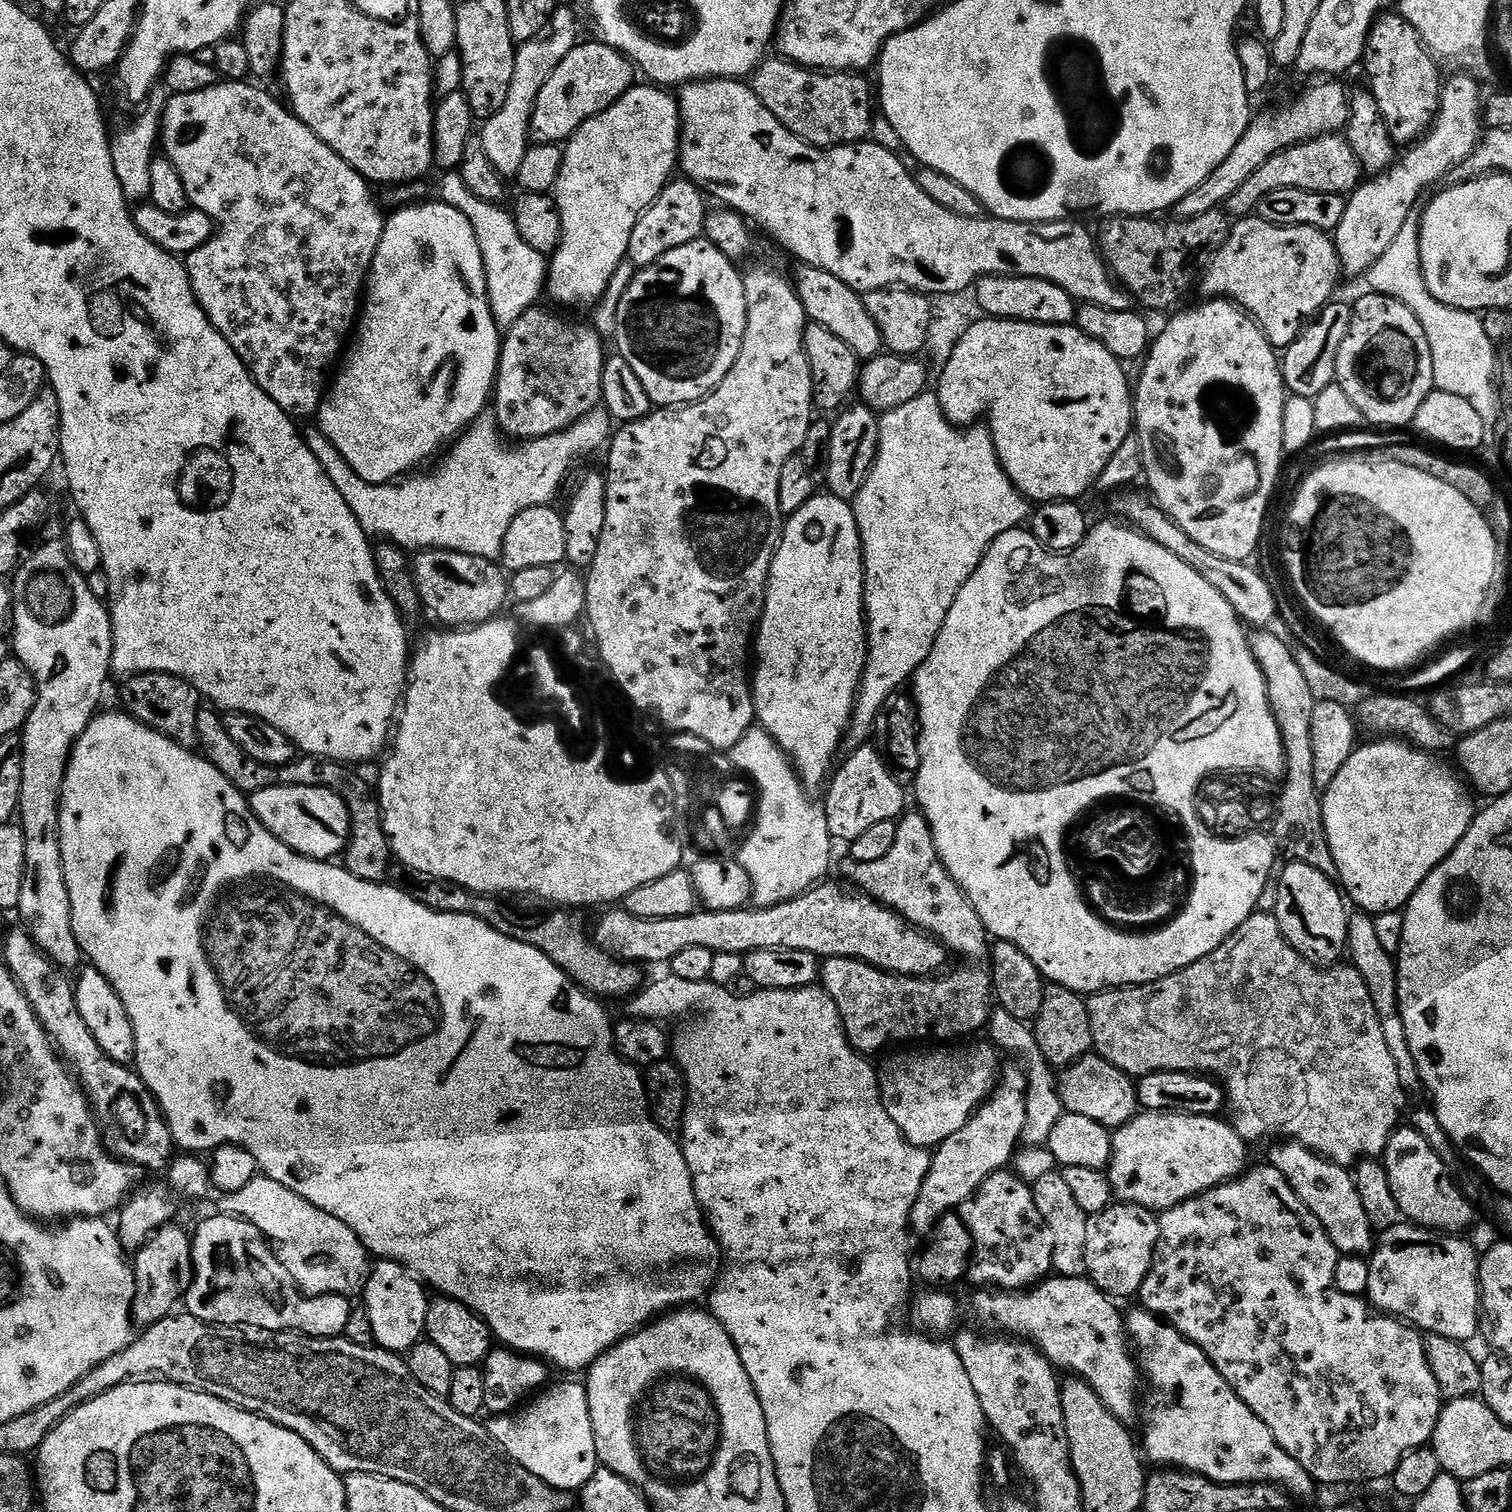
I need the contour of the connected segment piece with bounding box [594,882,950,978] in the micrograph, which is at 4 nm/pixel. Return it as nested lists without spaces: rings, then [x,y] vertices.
[[[820,882],[815,887],[802,893],[793,900],[769,908],[745,906],[734,910],[709,912],[697,910],[682,918],[662,918],[661,920],[639,920],[623,910],[608,910],[594,928],[596,945],[606,950],[618,960],[627,960],[630,964],[649,966],[648,964],[667,965],[674,954],[690,950],[690,946],[703,946],[706,950],[728,956],[743,957],[754,950],[806,950],[818,958],[837,956],[861,960],[870,966],[890,972],[894,976],[918,976],[932,978],[945,971],[944,963],[950,959],[950,953],[939,940],[926,932],[921,932],[915,924],[899,916],[893,908],[887,908],[872,896],[865,896],[859,890],[840,884]]]

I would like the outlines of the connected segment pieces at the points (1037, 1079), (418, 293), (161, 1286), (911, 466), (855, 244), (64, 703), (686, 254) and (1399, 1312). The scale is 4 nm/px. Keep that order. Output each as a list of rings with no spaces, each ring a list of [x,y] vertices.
[[[999,1006],[995,1007],[989,1016],[986,1032],[989,1032],[989,1041],[997,1049],[1012,1052],[1024,1060],[1022,1066],[1027,1078],[1026,1126],[1023,1127],[1021,1141],[1027,1147],[1047,1145],[1051,1130],[1064,1115],[1055,1069],[1051,1067],[1044,1054],[1042,1054],[1033,1029],[1025,1021],[1015,1018]]]
[[[443,202],[435,203],[401,209],[387,217],[384,233],[378,242],[378,250],[374,254],[372,269],[368,272],[366,295],[362,300],[362,311],[358,317],[358,331],[354,336],[356,349],[353,350],[352,356],[343,357],[342,363],[327,389],[324,401],[320,403],[318,413],[320,431],[338,450],[338,454],[342,454],[342,458],[346,458],[346,462],[352,470],[371,484],[391,484],[415,473],[419,469],[416,468],[419,464],[426,463],[440,447],[442,447],[441,449],[445,447],[444,440],[455,441],[468,425],[473,424],[482,415],[487,409],[484,407],[487,404],[489,407],[490,397],[494,392],[496,367],[500,365],[502,332],[488,305],[488,283],[480,247],[470,222],[457,208],[452,208]]]
[[[169,1222],[158,1229],[155,1234],[149,1236],[148,1241],[135,1253],[132,1279],[134,1281],[134,1295],[130,1300],[130,1315],[133,1321],[147,1326],[161,1320],[163,1316],[169,1315],[172,1308],[178,1304],[178,1288],[176,1292],[176,1275],[180,1267],[185,1267],[186,1257],[190,1252],[190,1236],[186,1231]]]
[[[926,391],[918,398],[906,402],[906,406],[898,406],[898,410],[890,410],[880,416],[880,445],[872,472],[866,478],[862,490],[858,493],[852,504],[852,513],[856,515],[858,534],[864,551],[864,614],[866,617],[866,635],[868,638],[868,657],[864,663],[864,673],[860,679],[860,692],[856,695],[856,710],[852,714],[852,723],[846,733],[846,740],[849,745],[859,746],[869,743],[871,732],[874,732],[876,715],[886,706],[890,697],[897,695],[900,688],[909,683],[916,675],[917,670],[930,658],[930,650],[934,650],[934,642],[946,622],[946,614],[950,614],[950,606],[954,606],[954,598],[958,598],[958,590],[966,586],[970,574],[978,570],[986,550],[1002,534],[1006,534],[1012,528],[1021,527],[1029,519],[1030,504],[1024,499],[1014,482],[1004,473],[1000,459],[994,446],[992,433],[984,426],[960,427],[951,424],[940,405],[939,395]]]
[[[698,80],[690,84],[685,84],[679,89],[678,92],[678,105],[679,105],[679,117],[682,125],[682,131],[680,134],[680,149],[678,151],[678,168],[687,179],[691,180],[693,184],[697,184],[700,189],[706,190],[709,197],[712,196],[716,200],[721,200],[725,209],[739,212],[744,217],[745,221],[757,224],[760,228],[765,228],[786,251],[792,256],[797,256],[801,261],[801,265],[809,268],[817,268],[818,270],[826,270],[826,274],[834,274],[834,278],[842,278],[842,282],[846,282],[846,286],[850,286],[854,291],[858,293],[873,292],[874,290],[882,290],[883,288],[908,288],[911,292],[921,292],[922,295],[929,298],[935,298],[938,295],[954,294],[955,291],[968,292],[969,289],[975,285],[976,281],[981,280],[983,276],[1025,276],[1026,278],[1042,278],[1046,282],[1054,282],[1054,286],[1062,286],[1062,290],[1066,290],[1066,294],[1070,294],[1072,299],[1079,302],[1080,304],[1093,304],[1094,306],[1102,306],[1106,310],[1122,310],[1129,311],[1133,307],[1134,301],[1123,288],[1120,287],[1119,283],[1114,279],[1111,272],[1108,270],[1108,265],[1104,262],[1104,257],[1100,254],[1097,241],[1083,228],[1082,225],[1076,224],[1075,219],[1069,218],[1066,220],[1051,220],[1050,222],[1042,222],[1041,224],[1031,224],[1030,222],[1018,222],[1017,220],[998,220],[995,218],[977,218],[971,220],[965,216],[959,216],[954,214],[950,210],[946,210],[942,206],[938,206],[938,202],[934,202],[934,198],[927,197],[926,194],[922,194],[922,190],[916,182],[916,177],[908,168],[891,152],[888,148],[883,148],[880,144],[872,144],[873,142],[861,142],[858,144],[842,144],[838,148],[818,148],[814,144],[808,144],[802,138],[798,138],[790,130],[786,130],[786,126],[782,126],[782,122],[778,122],[778,118],[774,118],[774,114],[770,114],[770,110],[766,110],[766,106],[762,106],[762,102],[756,97],[755,92],[752,91],[751,87],[747,83],[741,82],[740,80]]]
[[[40,548],[32,557],[25,559],[20,567],[16,569],[10,580],[10,591],[12,594],[13,608],[12,615],[12,648],[15,659],[24,663],[25,668],[32,677],[36,679],[36,701],[34,710],[30,710],[28,721],[24,723],[22,729],[22,743],[24,750],[22,752],[22,794],[20,795],[20,811],[18,813],[18,826],[24,832],[24,841],[26,842],[26,862],[24,863],[24,877],[22,878],[22,894],[18,894],[18,915],[22,923],[23,931],[40,948],[47,956],[59,964],[61,968],[71,969],[71,964],[76,964],[82,960],[80,944],[76,941],[74,926],[72,925],[72,903],[70,902],[70,890],[66,882],[64,873],[64,859],[62,858],[62,846],[60,845],[60,792],[64,788],[64,775],[68,769],[68,759],[72,757],[72,745],[80,739],[80,735],[88,729],[88,724],[97,715],[96,707],[100,704],[100,699],[104,696],[104,687],[108,684],[108,676],[113,675],[112,671],[112,614],[107,603],[104,604],[96,597],[94,589],[88,585],[89,577],[83,572],[79,572],[72,565],[72,559],[68,557],[67,551],[60,548]]]
[[[701,238],[686,246],[678,246],[678,250],[670,250],[670,254],[662,254],[662,258],[658,258],[658,262],[641,268],[635,273],[633,281],[630,282],[626,294],[623,294],[618,305],[617,334],[614,346],[616,346],[615,351],[619,356],[626,358],[626,362],[630,362],[630,370],[634,370],[634,374],[638,374],[638,382],[642,382],[642,390],[646,390],[653,405],[675,408],[685,404],[695,404],[696,401],[709,396],[722,382],[722,378],[726,378],[726,374],[730,374],[730,370],[738,358],[738,350],[742,350],[742,338],[746,334],[746,314],[748,313],[744,276],[736,268],[739,267],[729,260],[728,256],[722,254],[708,239]]]
[[[1401,1222],[1379,1233],[1369,1257],[1366,1299],[1377,1313],[1394,1316],[1426,1334],[1459,1344],[1476,1338],[1480,1325],[1479,1255],[1456,1234],[1429,1232]]]

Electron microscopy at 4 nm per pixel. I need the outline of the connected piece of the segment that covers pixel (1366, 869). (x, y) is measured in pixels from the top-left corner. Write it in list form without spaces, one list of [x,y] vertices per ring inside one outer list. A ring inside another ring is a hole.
[[[1380,738],[1372,743],[1376,744],[1361,743],[1355,749],[1351,758],[1342,766],[1342,770],[1339,770],[1338,776],[1322,792],[1322,799],[1324,801],[1326,838],[1330,842],[1330,850],[1334,854],[1339,887],[1343,889],[1347,899],[1353,905],[1356,903],[1355,907],[1359,911],[1369,914],[1379,914],[1382,912],[1398,912],[1407,905],[1409,898],[1418,890],[1418,886],[1422,886],[1422,882],[1450,855],[1454,850],[1454,846],[1458,846],[1458,842],[1462,842],[1462,838],[1466,834],[1468,827],[1472,824],[1472,819],[1475,818],[1478,808],[1477,805],[1472,805],[1473,793],[1466,787],[1465,781],[1455,771],[1452,773],[1440,761],[1443,759],[1426,752],[1421,752],[1419,748],[1412,747],[1411,744],[1400,738]]]

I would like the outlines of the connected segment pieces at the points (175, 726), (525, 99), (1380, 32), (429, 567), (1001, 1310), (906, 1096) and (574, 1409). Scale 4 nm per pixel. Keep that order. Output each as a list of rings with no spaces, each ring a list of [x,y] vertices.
[[[165,672],[139,673],[127,679],[125,684],[122,690],[123,707],[137,720],[171,736],[177,744],[192,746],[192,743],[197,743],[196,719],[200,716],[202,697],[192,684]]]
[[[564,6],[557,7],[556,11],[548,17],[548,24],[537,36],[519,45],[514,58],[514,78],[510,78],[510,94],[506,94],[506,102],[502,110],[494,114],[489,120],[483,121],[478,139],[485,158],[492,169],[502,177],[514,178],[522,167],[522,158],[526,158],[530,147],[530,133],[528,123],[534,114],[534,102],[538,98],[538,90],[546,86],[546,78],[554,74],[554,66],[570,54],[570,50],[578,43],[576,37],[576,16]]]
[[[1384,14],[1373,24],[1368,41],[1364,47],[1362,69],[1368,75],[1367,87],[1378,102],[1378,110],[1382,110],[1382,118],[1390,130],[1390,138],[1397,146],[1412,146],[1431,128],[1436,111],[1440,108],[1440,90],[1442,72],[1436,67],[1431,54],[1420,39],[1418,30],[1410,25],[1399,14]]]
[[[442,548],[424,550],[415,557],[411,565],[412,577],[416,579],[416,589],[420,595],[421,605],[428,608],[441,620],[441,625],[452,630],[463,630],[469,626],[487,624],[489,620],[497,619],[504,608],[504,603],[509,603],[510,593],[508,590],[509,577],[505,569],[496,560],[478,558],[474,554],[458,554],[446,552]]]
[[[1053,1275],[1051,1278],[1045,1278],[1039,1284],[1027,1290],[980,1290],[975,1293],[977,1296],[972,1300],[972,1308],[976,1311],[976,1320],[981,1324],[979,1327],[984,1330],[995,1330],[1000,1334],[1007,1334],[1012,1338],[1019,1338],[1024,1342],[1031,1342],[1035,1347],[1040,1349],[1041,1354],[1052,1363],[1052,1367],[1059,1370],[1061,1373],[1071,1373],[1073,1377],[1085,1380],[1087,1384],[1092,1387],[1094,1394],[1098,1394],[1102,1398],[1102,1402],[1109,1408],[1110,1411],[1120,1420],[1131,1422],[1132,1419],[1137,1419],[1138,1416],[1138,1396],[1136,1400],[1136,1391],[1139,1390],[1140,1384],[1142,1388],[1142,1373],[1138,1367],[1137,1361],[1134,1359],[1133,1353],[1130,1351],[1130,1341],[1126,1331],[1126,1322],[1122,1317],[1122,1312],[1115,1308],[1117,1305],[1113,1303],[1109,1297],[1098,1290],[1098,1286],[1094,1286],[1091,1280],[1085,1278],[1083,1275],[1076,1275],[1072,1277],[1064,1277],[1060,1275]]]
[[[991,1043],[976,1044],[973,1048],[956,1048],[960,1046],[952,1046],[949,1052],[908,1052],[904,1057],[896,1056],[883,1069],[879,1069],[880,1077],[880,1097],[886,1106],[886,1110],[890,1114],[890,1118],[894,1118],[894,1122],[898,1126],[898,1130],[902,1130],[902,1134],[916,1148],[926,1148],[935,1150],[940,1147],[940,1144],[946,1138],[950,1138],[950,1134],[958,1134],[958,1130],[962,1130],[962,1126],[966,1126],[968,1119],[977,1112],[981,1104],[987,1101],[988,1097],[996,1091],[998,1083],[998,1073],[1001,1071],[1002,1064],[996,1061],[998,1055],[997,1049]]]
[[[583,1383],[554,1384],[545,1387],[523,1406],[493,1415],[486,1427],[492,1441],[504,1449],[512,1463],[530,1470],[534,1478],[542,1478],[542,1482],[550,1486],[575,1493],[590,1482],[590,1474],[594,1474],[598,1466],[594,1426],[588,1409],[588,1389]]]

